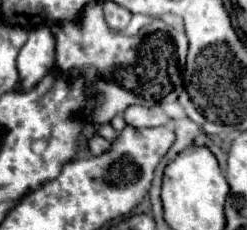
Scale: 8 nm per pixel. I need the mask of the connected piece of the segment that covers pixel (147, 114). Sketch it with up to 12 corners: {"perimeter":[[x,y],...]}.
{"perimeter":[[131,106],[123,112],[129,126],[167,126],[161,106]]}

